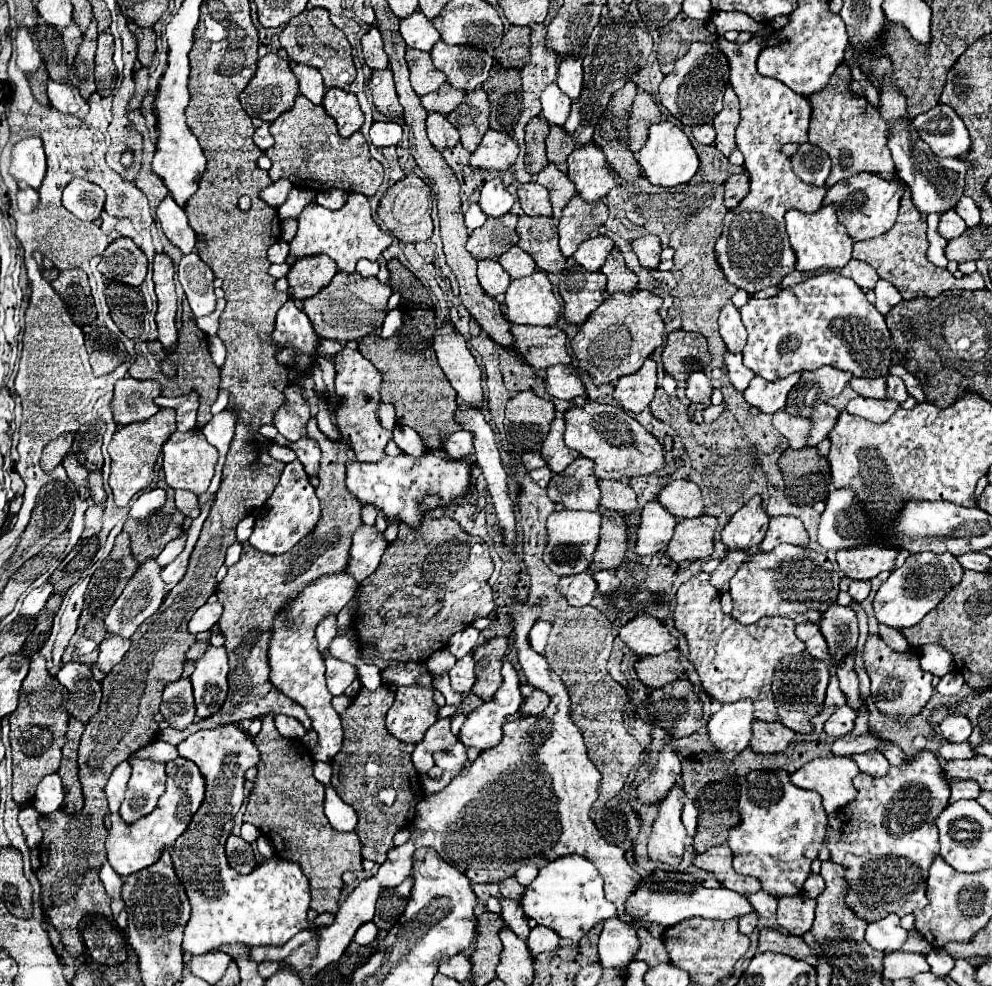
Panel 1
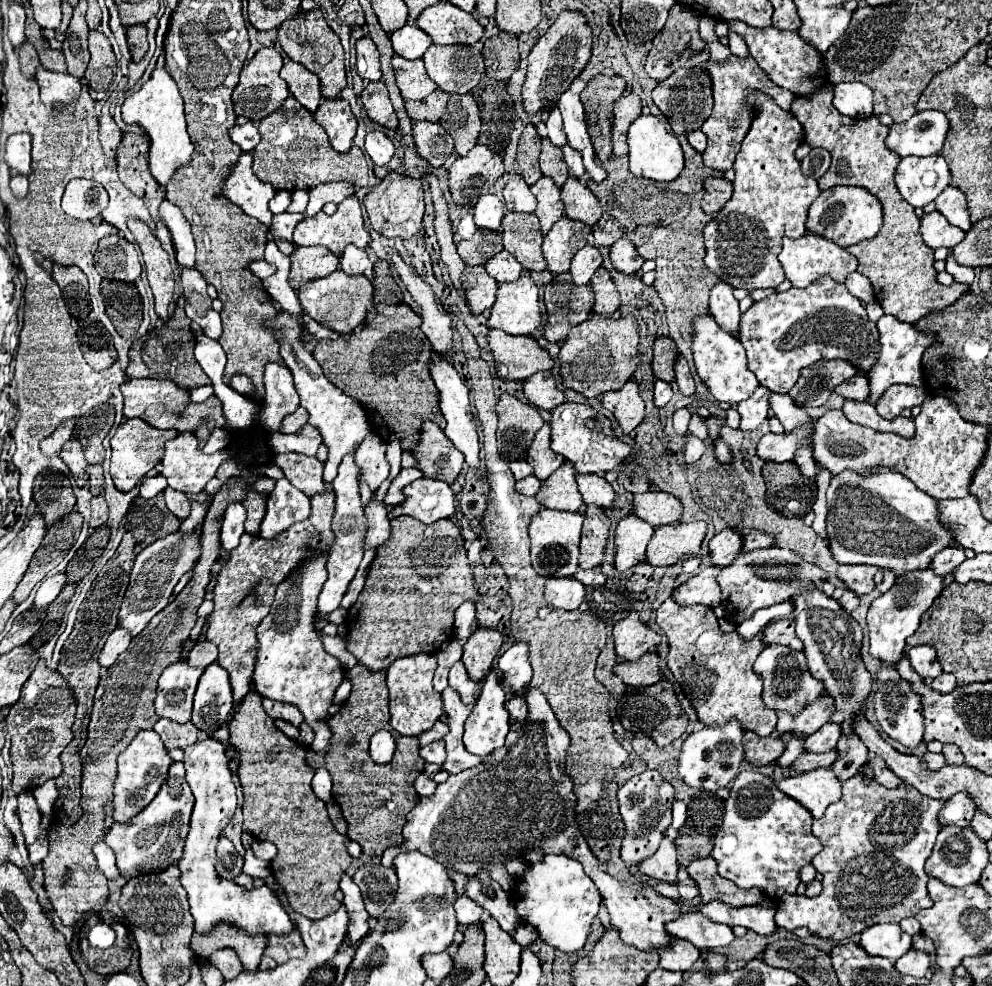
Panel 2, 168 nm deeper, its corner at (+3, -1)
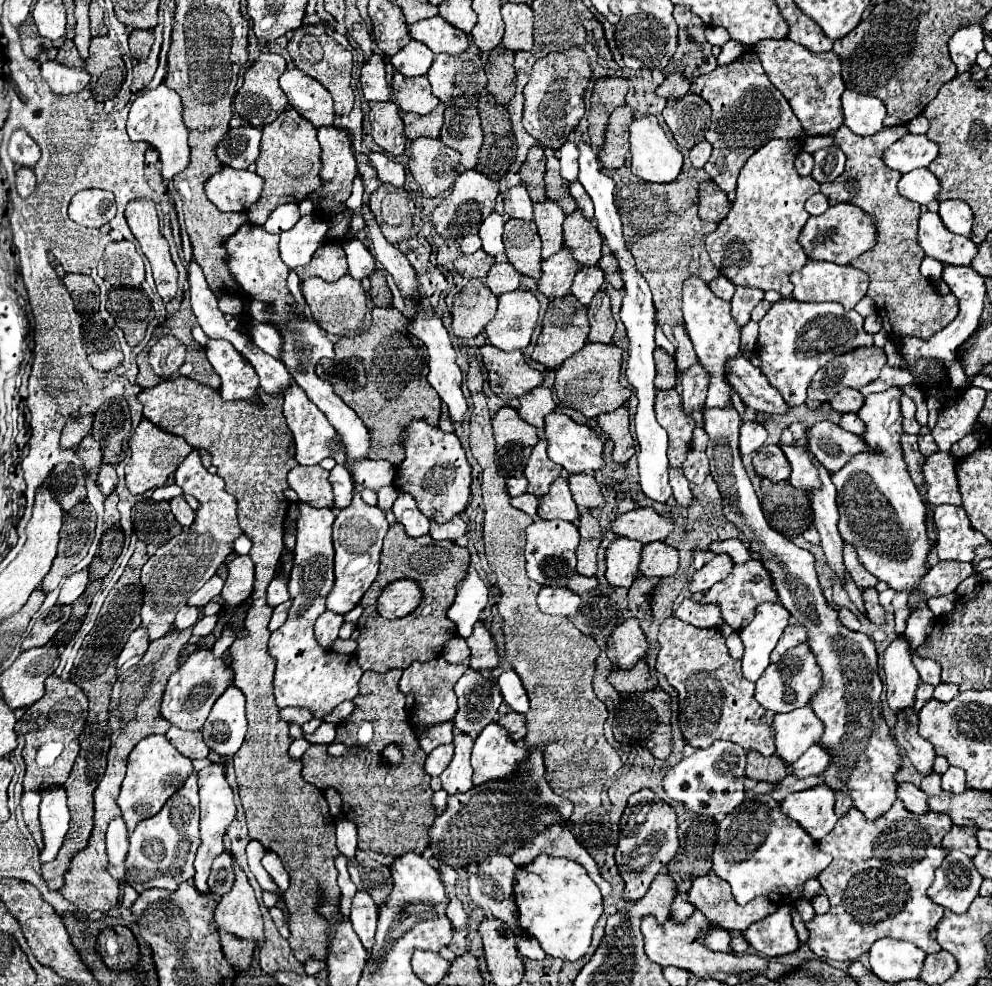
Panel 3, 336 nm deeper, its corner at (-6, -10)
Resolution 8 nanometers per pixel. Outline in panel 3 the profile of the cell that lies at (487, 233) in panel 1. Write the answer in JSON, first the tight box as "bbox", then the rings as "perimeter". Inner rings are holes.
{"bbox":[453,249,493,279],"perimeter":[[[483,249],[475,251],[473,255],[463,255],[459,257],[453,267],[457,269],[457,273],[465,279],[485,279],[489,269],[493,267],[493,257],[489,257],[487,253],[483,253]]]}

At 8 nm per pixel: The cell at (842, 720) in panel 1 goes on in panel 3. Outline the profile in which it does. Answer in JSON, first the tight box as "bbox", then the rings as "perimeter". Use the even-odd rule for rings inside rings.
{"bbox":[793,747,829,779],"perimeter":[[[821,747],[807,749],[797,761],[793,763],[793,775],[799,779],[805,779],[809,775],[819,775],[825,771],[825,765],[829,763],[829,755]]]}

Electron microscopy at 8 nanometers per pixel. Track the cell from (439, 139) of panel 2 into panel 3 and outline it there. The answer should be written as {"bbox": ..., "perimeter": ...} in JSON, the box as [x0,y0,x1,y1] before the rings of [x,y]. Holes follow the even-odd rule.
{"bbox":[409,137,459,197],"perimeter":[[[421,137],[411,143],[411,153],[409,153],[409,171],[417,185],[421,187],[423,197],[437,197],[439,193],[447,191],[453,181],[455,181],[455,167],[459,165],[459,153],[443,145],[439,139],[429,139]]]}

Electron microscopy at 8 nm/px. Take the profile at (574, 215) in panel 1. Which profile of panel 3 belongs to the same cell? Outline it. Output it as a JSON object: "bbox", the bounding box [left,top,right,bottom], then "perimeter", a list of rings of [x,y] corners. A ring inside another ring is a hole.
{"bbox":[537,249,579,297],"perimeter":[[[561,249],[541,265],[541,279],[537,281],[537,289],[549,297],[563,297],[569,293],[569,287],[573,283],[575,273],[579,271],[577,261],[569,257],[567,249]]]}

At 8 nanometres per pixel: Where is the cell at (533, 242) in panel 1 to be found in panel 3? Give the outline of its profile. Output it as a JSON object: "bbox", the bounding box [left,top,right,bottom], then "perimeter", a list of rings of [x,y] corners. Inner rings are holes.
{"bbox":[503,219,541,279],"perimeter":[[[507,219],[505,233],[503,233],[505,253],[509,263],[527,277],[539,279],[541,275],[541,241],[537,233],[537,225],[533,221],[521,219]]]}

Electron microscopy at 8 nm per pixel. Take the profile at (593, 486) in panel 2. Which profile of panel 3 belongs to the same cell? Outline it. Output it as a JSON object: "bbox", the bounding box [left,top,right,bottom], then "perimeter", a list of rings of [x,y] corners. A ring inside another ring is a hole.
{"bbox":[567,473,603,507],"perimeter":[[[573,473],[567,477],[569,479],[569,489],[577,505],[581,507],[599,507],[603,505],[603,495],[601,487],[597,485],[593,473]]]}

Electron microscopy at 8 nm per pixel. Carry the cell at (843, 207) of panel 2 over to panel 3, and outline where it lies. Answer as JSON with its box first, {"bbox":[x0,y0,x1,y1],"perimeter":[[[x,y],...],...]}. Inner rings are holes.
{"bbox":[799,203,877,265],"perimeter":[[[845,203],[829,207],[819,217],[809,217],[799,235],[799,245],[803,247],[809,259],[831,261],[837,265],[849,265],[855,257],[869,251],[875,245],[875,241],[877,241],[875,229],[869,217],[865,217],[865,213],[861,213],[855,205],[845,205]]]}

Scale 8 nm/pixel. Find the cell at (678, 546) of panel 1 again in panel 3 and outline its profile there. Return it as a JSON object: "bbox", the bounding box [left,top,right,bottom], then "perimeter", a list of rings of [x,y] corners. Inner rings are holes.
{"bbox":[639,543,679,577],"perimeter":[[[649,543],[641,551],[639,573],[645,577],[671,577],[679,567],[677,549],[665,543]]]}

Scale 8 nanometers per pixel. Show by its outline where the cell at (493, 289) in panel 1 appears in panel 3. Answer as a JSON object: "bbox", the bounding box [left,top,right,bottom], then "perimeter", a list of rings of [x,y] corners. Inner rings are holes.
{"bbox":[451,279,497,337],"perimeter":[[[469,279],[467,285],[455,295],[451,317],[455,337],[475,337],[483,331],[483,325],[493,319],[497,311],[497,297],[489,293],[489,287],[481,279]]]}

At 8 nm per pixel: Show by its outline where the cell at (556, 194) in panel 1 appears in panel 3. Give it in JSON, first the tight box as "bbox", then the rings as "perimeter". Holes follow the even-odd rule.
{"bbox":[533,201,565,259],"perimeter":[[[543,201],[537,203],[533,209],[533,219],[537,223],[539,229],[539,237],[541,237],[541,259],[549,259],[551,255],[555,255],[563,245],[563,219],[565,213],[561,211],[561,207],[555,201]]]}

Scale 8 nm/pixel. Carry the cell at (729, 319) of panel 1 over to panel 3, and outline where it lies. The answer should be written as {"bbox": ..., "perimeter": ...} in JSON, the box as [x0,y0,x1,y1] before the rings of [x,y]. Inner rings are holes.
{"bbox":[709,275,735,301],"perimeter":[[[717,275],[717,277],[709,283],[709,289],[711,289],[717,297],[721,297],[721,299],[725,299],[725,301],[731,301],[731,297],[733,297],[733,293],[735,293],[735,285],[733,285],[727,277],[723,277],[723,275]]]}

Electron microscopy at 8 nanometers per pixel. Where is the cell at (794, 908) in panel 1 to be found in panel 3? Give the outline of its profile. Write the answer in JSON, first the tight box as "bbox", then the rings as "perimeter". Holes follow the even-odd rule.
{"bbox":[805,799,953,961],"perimeter":[[[899,799],[877,821],[865,821],[857,809],[841,817],[833,831],[819,841],[821,851],[833,857],[817,877],[831,901],[831,909],[805,923],[809,929],[809,949],[819,959],[857,961],[877,939],[893,937],[917,943],[927,954],[939,952],[941,947],[931,938],[931,931],[941,921],[945,909],[929,901],[927,889],[947,851],[931,841],[941,841],[945,833],[935,833],[949,831],[951,827],[953,823],[945,813],[929,811],[917,817],[907,813]]]}

